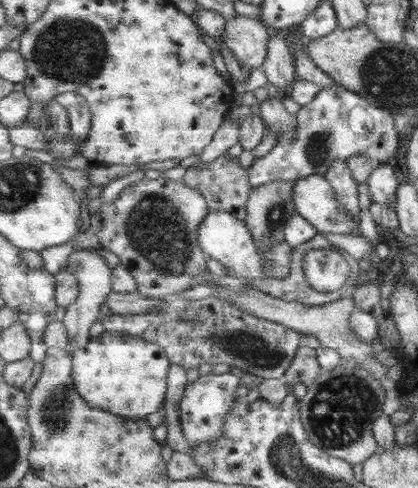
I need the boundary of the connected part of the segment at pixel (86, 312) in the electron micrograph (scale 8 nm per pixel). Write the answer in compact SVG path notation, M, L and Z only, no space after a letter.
M89 249L72 253L68 269L79 280L79 297L72 305L66 308L63 318L63 322L67 325L67 331L69 331L69 339L71 339L71 344L65 348L65 351L73 354L77 347L87 345L91 339L89 337L89 330L91 330L93 322L99 321L103 302L114 291L112 287L113 271L112 268L109 268L107 260L101 254L90 252Z

